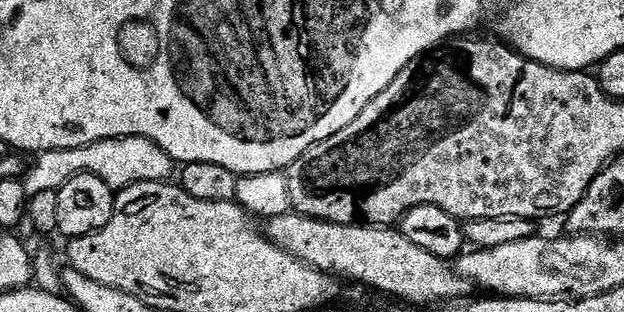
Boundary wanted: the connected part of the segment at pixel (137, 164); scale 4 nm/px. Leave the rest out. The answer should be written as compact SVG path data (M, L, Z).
M104 138L82 148L45 150L33 162L36 163L29 172L27 169L22 178L28 198L38 196L38 192L61 190L71 178L79 174L98 176L107 186L112 187L113 191L119 192L134 182L169 181L173 177L174 169L173 160L164 149L145 138Z

